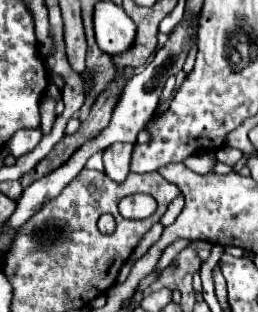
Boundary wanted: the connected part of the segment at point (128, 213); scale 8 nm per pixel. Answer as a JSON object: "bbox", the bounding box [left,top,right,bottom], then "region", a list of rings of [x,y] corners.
{"bbox":[120,195,156,219],"region":[[[130,195],[120,201],[120,215],[126,219],[146,219],[156,211],[156,201],[150,195]]]}

